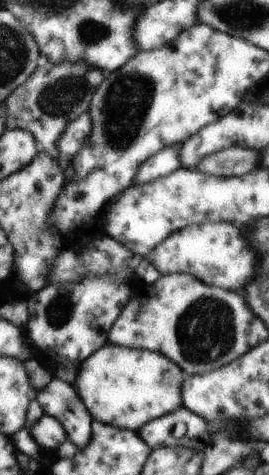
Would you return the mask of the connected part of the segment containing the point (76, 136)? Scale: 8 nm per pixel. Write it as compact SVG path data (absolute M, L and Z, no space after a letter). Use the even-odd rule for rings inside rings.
M88 112L81 113L64 128L62 135L56 140L56 147L62 157L62 162L67 163L72 156L84 147L84 142L92 129L91 117Z

